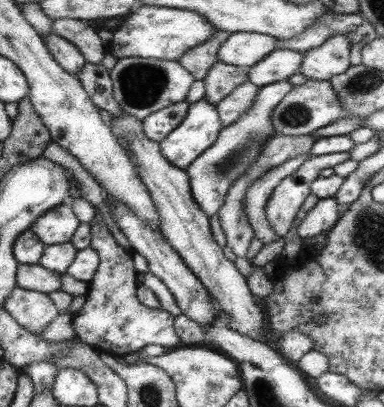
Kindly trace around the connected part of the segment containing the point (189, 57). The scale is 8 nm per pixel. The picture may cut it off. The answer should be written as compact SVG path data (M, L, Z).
M215 29L201 44L189 47L185 53L181 53L177 62L193 76L194 80L203 80L211 65L217 62L217 49L229 36L229 33Z

